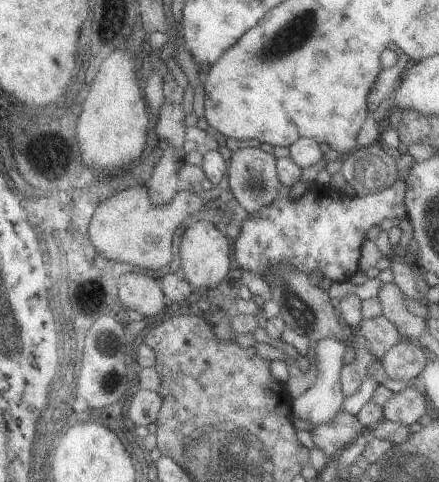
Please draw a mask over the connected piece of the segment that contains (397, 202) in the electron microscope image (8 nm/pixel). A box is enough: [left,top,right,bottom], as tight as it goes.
[231,180,405,282]

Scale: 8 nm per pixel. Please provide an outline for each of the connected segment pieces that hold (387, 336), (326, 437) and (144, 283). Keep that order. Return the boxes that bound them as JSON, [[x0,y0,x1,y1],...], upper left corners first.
[[357,314,401,360],[309,410,363,458],[116,273,164,316]]

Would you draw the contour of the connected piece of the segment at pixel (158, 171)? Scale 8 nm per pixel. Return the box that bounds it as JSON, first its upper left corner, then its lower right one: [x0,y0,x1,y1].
[145,144,181,205]

